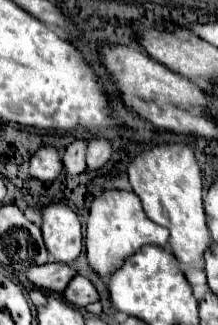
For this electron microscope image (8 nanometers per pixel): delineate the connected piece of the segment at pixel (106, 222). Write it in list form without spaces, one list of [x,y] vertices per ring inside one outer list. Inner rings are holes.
[[[112,190],[98,196],[90,206],[90,216],[86,224],[86,256],[90,268],[102,278],[108,280],[116,268],[122,268],[126,258],[136,254],[146,244],[166,246],[168,232],[166,228],[150,222],[136,194],[124,190]]]

